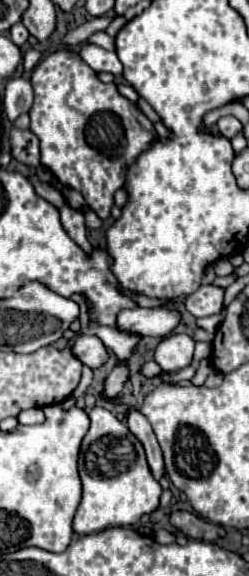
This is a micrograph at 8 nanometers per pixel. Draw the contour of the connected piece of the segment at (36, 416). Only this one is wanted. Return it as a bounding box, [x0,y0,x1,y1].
[16,408,44,424]

